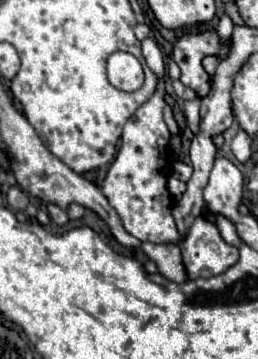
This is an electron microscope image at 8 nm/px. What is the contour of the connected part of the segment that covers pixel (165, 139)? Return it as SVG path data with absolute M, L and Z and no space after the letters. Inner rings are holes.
M151 37L143 39L143 57L149 69L159 77L159 85L155 95L141 105L133 117L123 127L121 147L117 157L113 159L109 173L103 181L103 193L111 207L119 213L123 227L137 237L139 241L151 243L177 243L179 233L171 215L171 197L167 195L167 173L165 173L165 155L171 134L163 121L163 107L165 107L165 85L163 85L163 71L165 61L163 53L159 51L157 43Z

